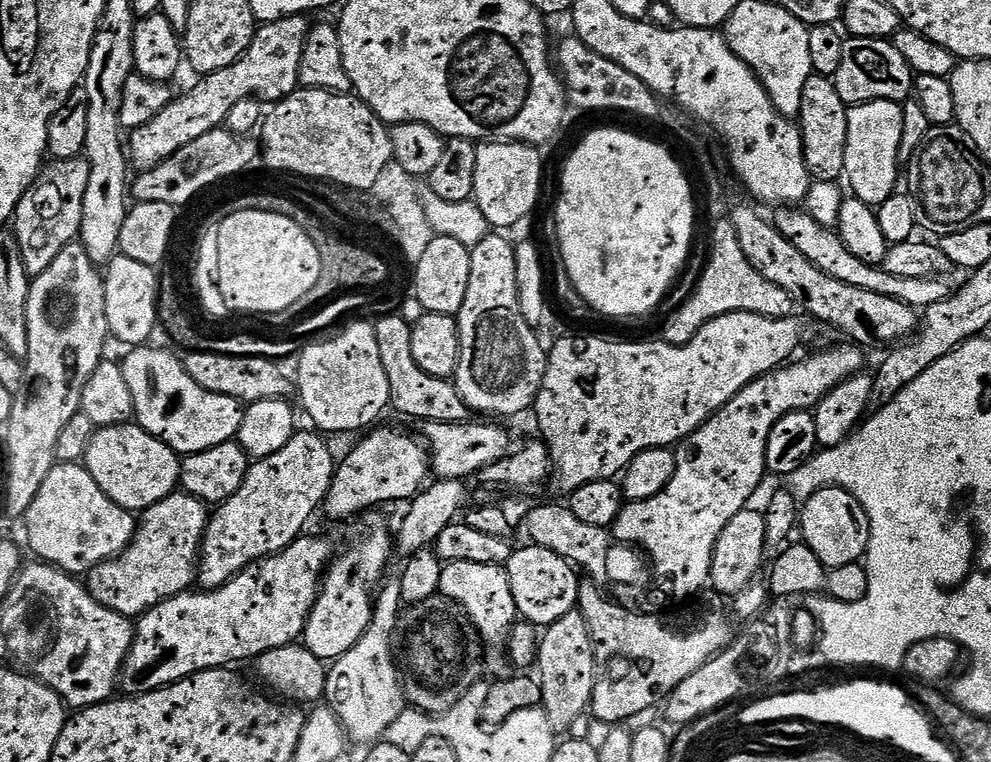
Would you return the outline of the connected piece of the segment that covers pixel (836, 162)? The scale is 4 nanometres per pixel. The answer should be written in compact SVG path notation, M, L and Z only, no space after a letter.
M812 75L806 82L806 90L802 90L802 106L798 117L798 127L804 143L804 157L806 158L806 170L813 181L822 183L837 182L844 175L846 166L846 126L848 125L849 105L842 102L838 95L835 79L827 76Z

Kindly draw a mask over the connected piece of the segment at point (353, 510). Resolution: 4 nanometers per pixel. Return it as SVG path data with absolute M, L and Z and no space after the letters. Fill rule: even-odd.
M376 426L345 460L339 461L326 494L322 508L336 520L379 509L380 504L392 504L395 500L411 501L425 487L430 476L430 457L419 439L407 436L396 428ZM425 479L425 480L424 480Z

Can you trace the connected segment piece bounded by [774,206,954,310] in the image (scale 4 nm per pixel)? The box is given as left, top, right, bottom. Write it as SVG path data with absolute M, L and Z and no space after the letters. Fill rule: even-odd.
M784 206L774 216L777 230L783 234L798 251L818 270L830 274L830 278L838 278L838 282L846 282L846 286L858 286L858 290L874 290L874 294L886 294L886 298L898 298L898 302L906 302L911 308L923 310L934 306L934 302L942 302L952 295L954 284L944 276L927 276L926 278L894 278L894 274L886 274L882 266L862 262L862 258L854 258L850 250L840 241L839 235L831 228L823 228L804 210L792 206ZM799 211L799 212L796 212Z

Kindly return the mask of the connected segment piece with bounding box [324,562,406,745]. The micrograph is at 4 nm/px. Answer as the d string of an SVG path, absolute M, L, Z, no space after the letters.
M389 565L375 595L370 626L366 634L336 661L325 677L324 700L337 715L347 737L354 743L372 744L381 739L398 714L406 710L399 669L395 665L394 635L402 611L403 565Z

